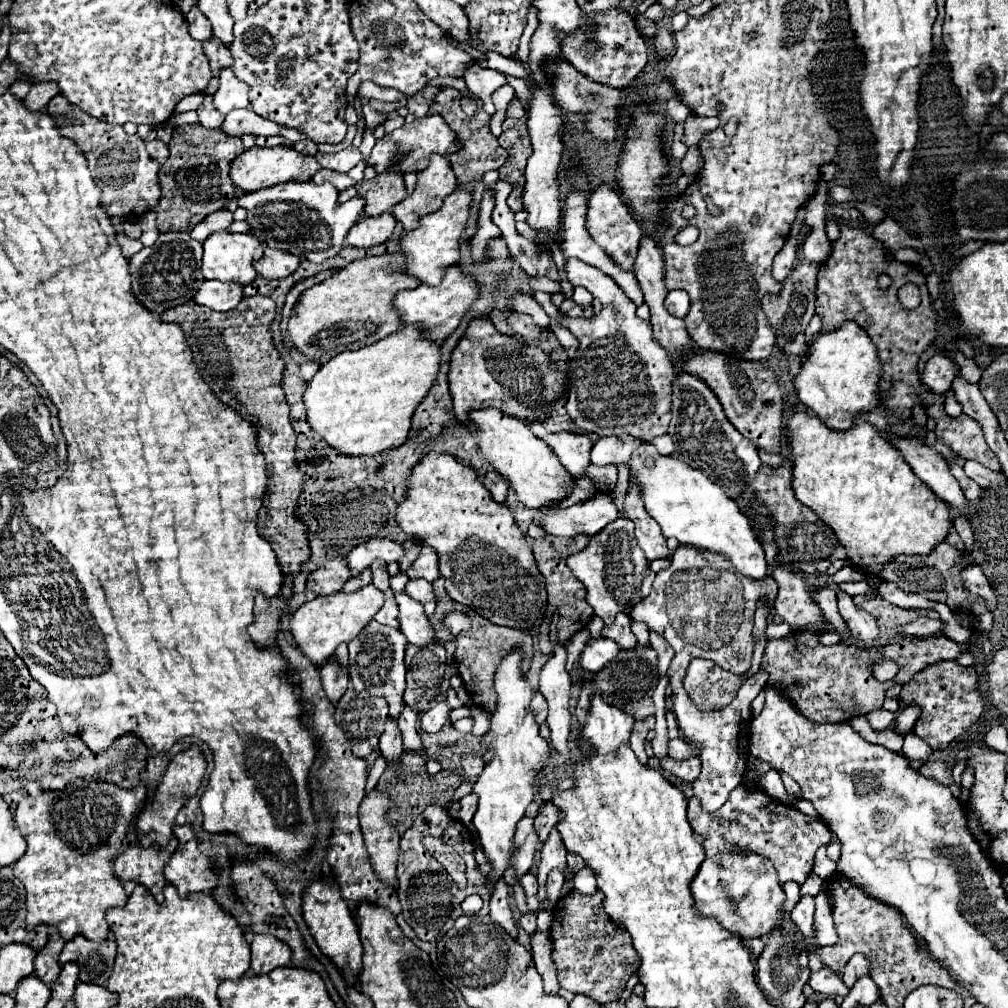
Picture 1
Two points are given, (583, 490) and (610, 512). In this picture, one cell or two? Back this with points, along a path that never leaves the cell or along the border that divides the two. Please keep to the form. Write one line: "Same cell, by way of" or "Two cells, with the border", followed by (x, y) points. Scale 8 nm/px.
Two cells, with the border (548, 511), (553, 512), (553, 510), (570, 508), (575, 506), (575, 504), (583, 504), (583, 502), (593, 498), (598, 491)

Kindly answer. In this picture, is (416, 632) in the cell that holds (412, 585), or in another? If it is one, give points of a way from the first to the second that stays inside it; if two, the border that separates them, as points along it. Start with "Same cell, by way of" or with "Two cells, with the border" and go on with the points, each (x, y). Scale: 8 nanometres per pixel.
Two cells, with the border (404, 591), (405, 594), (407, 594), (407, 596), (410, 596), (413, 600), (420, 602), (424, 606), (427, 616), (430, 617)

